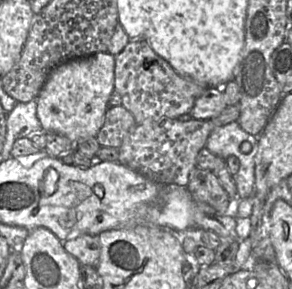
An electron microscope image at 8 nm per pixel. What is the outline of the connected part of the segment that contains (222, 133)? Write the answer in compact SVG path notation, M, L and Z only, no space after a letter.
M231 122L214 129L207 139L206 147L225 160L230 156L236 156L239 159L240 167L234 176L237 197L245 199L252 196L255 185L258 136L244 131L238 122Z

